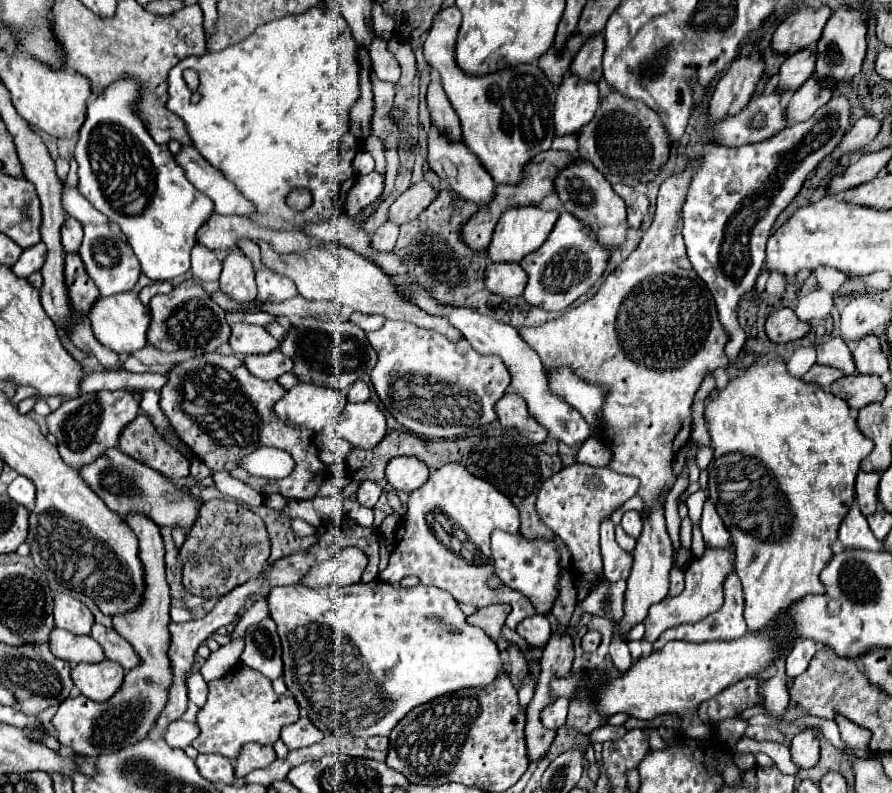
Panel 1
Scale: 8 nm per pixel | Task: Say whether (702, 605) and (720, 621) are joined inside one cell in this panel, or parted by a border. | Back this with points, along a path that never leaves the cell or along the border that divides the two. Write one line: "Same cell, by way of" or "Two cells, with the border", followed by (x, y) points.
Two cells, with the border (654, 644), (664, 631), (678, 625), (697, 623), (710, 615), (710, 613), (715, 613), (720, 609), (724, 604), (724, 581), (728, 573), (734, 571)

